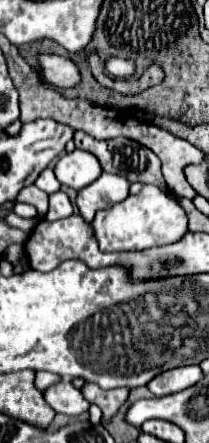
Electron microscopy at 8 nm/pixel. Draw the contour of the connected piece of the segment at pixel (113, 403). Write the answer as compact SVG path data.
M86 382L80 392L84 394L84 398L96 406L100 406L102 410L102 418L104 420L112 420L116 416L116 412L122 408L122 404L128 400L130 390L128 388L112 388L112 390L102 390L100 386Z

